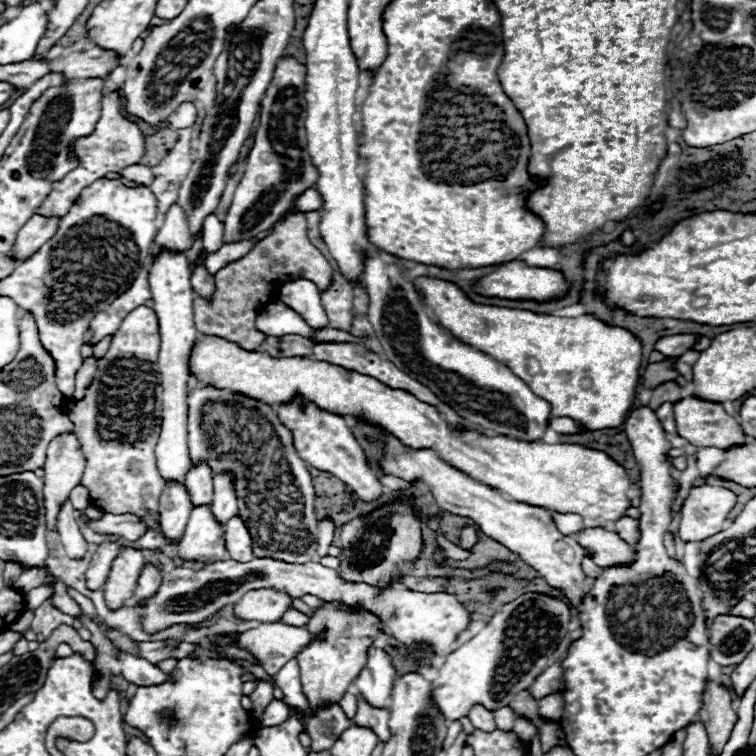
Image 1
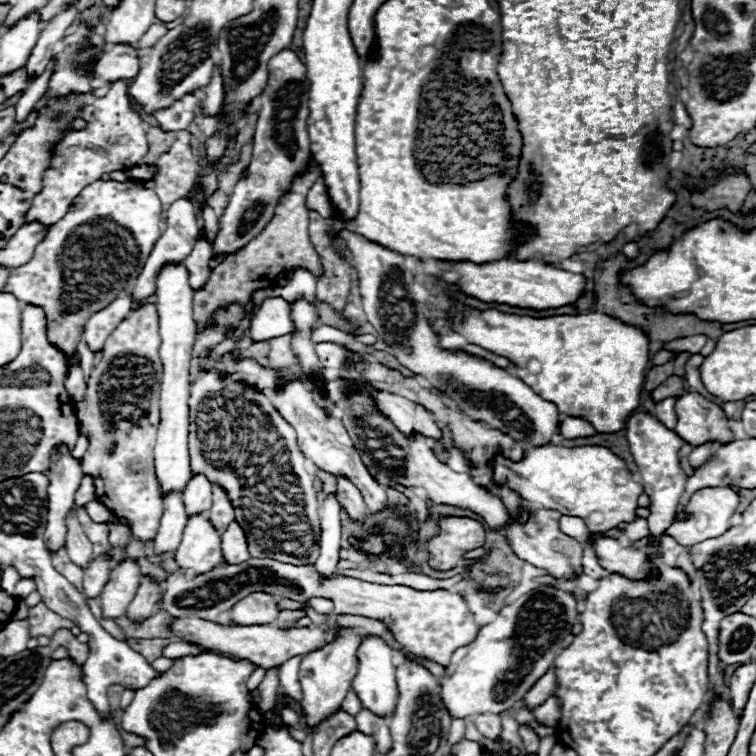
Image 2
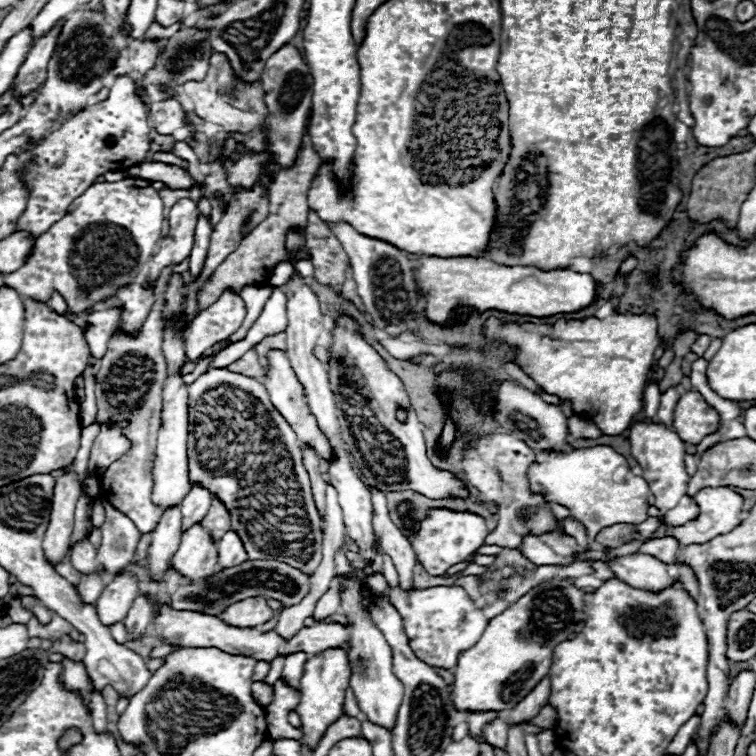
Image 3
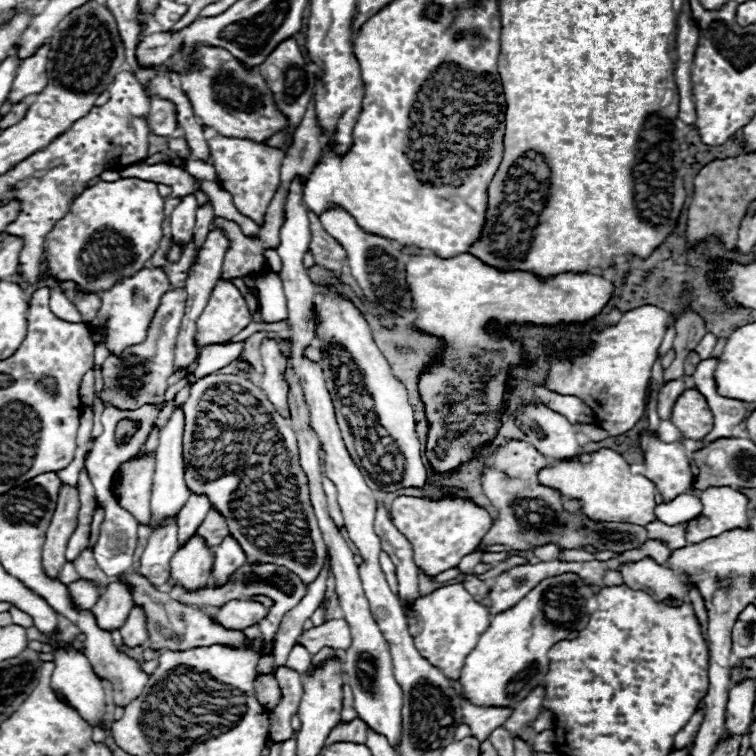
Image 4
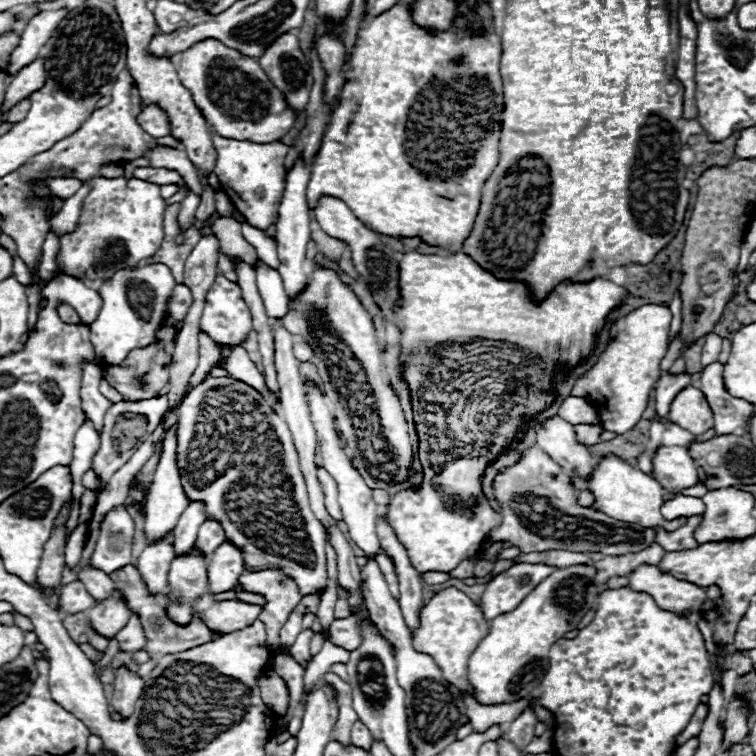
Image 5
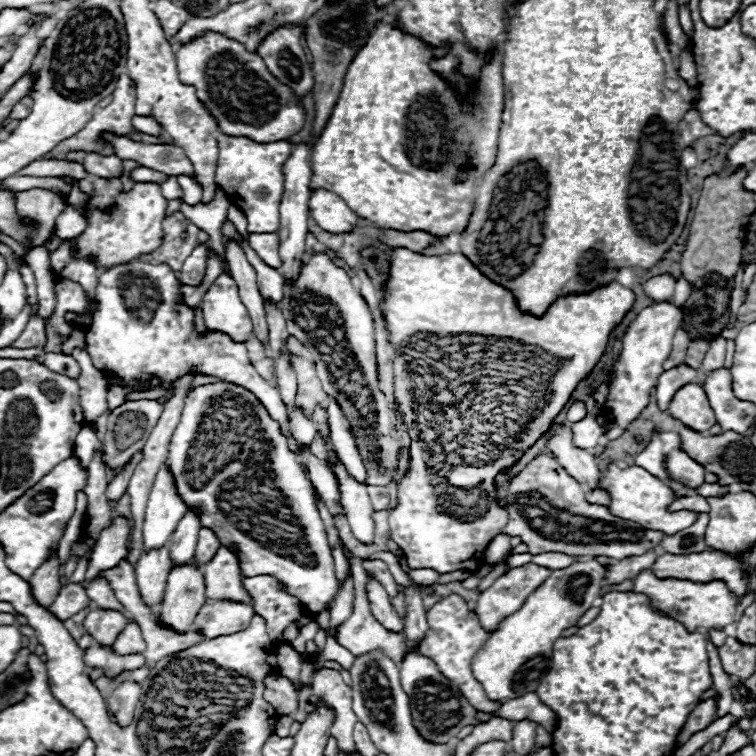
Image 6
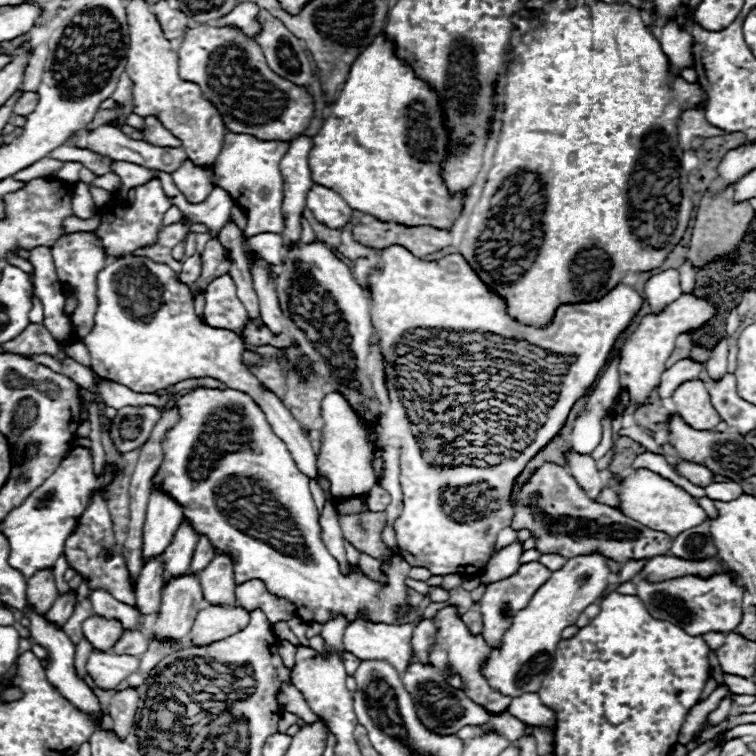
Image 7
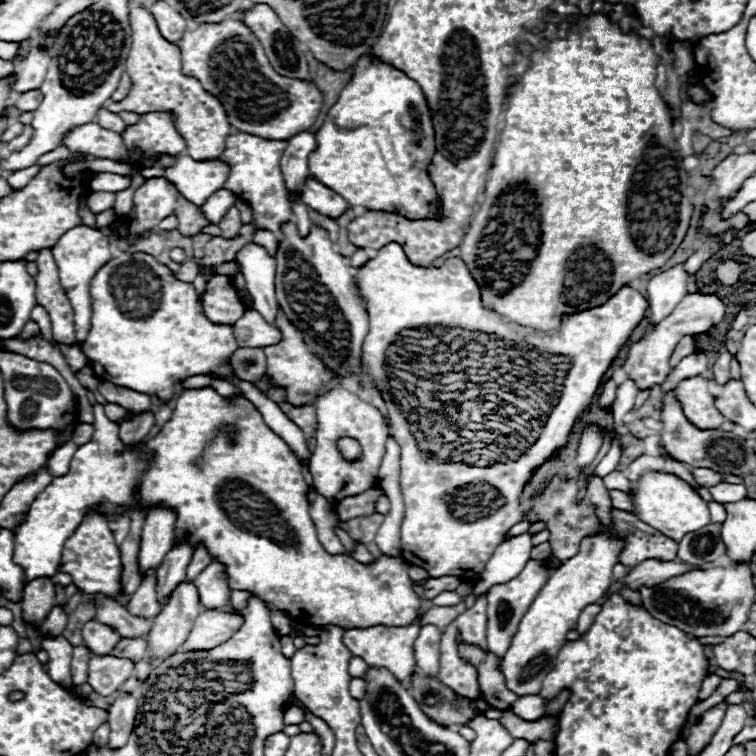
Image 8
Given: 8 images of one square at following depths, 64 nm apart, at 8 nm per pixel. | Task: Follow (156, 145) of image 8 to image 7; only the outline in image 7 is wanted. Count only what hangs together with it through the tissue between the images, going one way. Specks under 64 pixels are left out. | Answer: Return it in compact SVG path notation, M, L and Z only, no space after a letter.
M148 116L146 124L148 124L148 128L142 134L144 134L144 138L146 138L148 144L160 144L160 146L170 146L170 148L180 146L180 140L174 138L156 118Z

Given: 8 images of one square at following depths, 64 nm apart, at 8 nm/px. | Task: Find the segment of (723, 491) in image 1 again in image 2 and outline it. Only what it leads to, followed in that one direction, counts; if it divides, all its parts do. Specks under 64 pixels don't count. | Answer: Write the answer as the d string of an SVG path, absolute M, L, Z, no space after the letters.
M700 488L698 492L694 492L686 504L686 520L674 522L670 528L664 532L664 536L672 536L680 545L693 546L706 540L706 538L714 538L720 536L722 532L726 532L730 528L730 518L738 506L738 494L730 488Z

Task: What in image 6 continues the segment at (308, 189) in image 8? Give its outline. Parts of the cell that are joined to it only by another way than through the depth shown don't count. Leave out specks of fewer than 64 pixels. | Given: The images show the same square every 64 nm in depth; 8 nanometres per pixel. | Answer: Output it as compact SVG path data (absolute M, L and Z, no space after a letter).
M316 190L310 196L310 214L312 218L320 224L320 228L324 228L326 232L332 234L350 234L356 224L358 224L358 216L346 206L346 202L326 190Z

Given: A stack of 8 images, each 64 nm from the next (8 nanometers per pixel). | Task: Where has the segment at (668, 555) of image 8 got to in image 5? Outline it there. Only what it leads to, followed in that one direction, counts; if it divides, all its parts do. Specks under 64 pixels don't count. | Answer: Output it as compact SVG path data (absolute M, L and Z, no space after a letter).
M536 446L522 450L518 464L500 470L492 480L492 490L502 508L502 524L486 534L484 546L490 546L494 542L510 542L524 554L544 550L570 550L620 556L628 552L640 552L654 542L652 528L618 522L604 516L602 512L578 506L576 494L580 490L570 486L568 476L562 472L562 466L558 466L546 452Z

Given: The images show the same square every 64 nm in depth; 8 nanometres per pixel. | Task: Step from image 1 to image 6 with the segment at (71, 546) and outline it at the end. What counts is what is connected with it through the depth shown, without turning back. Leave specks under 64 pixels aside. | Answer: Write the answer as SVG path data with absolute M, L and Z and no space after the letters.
M96 576L96 578L88 584L86 594L88 594L88 598L90 598L98 608L116 608L116 610L126 612L124 606L116 600L114 590L110 588L108 580L104 580L102 576Z

